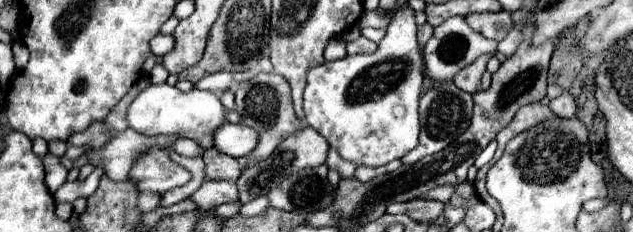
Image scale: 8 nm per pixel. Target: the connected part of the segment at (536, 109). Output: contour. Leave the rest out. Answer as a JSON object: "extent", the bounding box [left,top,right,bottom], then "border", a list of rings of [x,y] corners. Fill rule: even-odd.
{"extent":[495,103,553,159],"border":[[[533,103],[533,105],[521,107],[519,113],[513,117],[513,121],[497,135],[497,145],[499,145],[499,147],[497,147],[495,159],[499,159],[499,157],[503,155],[505,145],[507,145],[513,137],[517,137],[519,133],[523,133],[523,131],[527,131],[527,129],[531,129],[531,127],[535,127],[535,125],[547,121],[547,119],[553,119],[553,113],[551,113],[545,105],[541,105],[541,103]]]}

